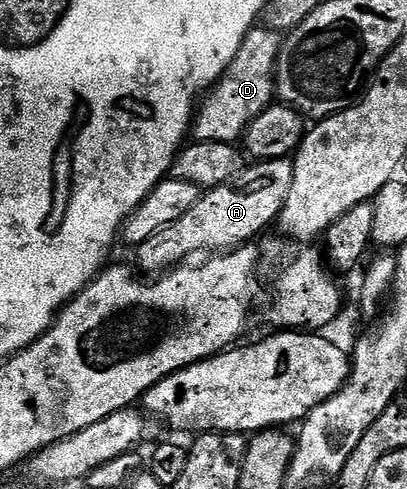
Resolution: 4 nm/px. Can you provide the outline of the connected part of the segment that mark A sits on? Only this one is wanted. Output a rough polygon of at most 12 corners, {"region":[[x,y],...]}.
{"region":[[291,159],[249,163],[134,250],[148,274],[277,223]]}

